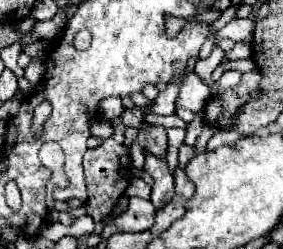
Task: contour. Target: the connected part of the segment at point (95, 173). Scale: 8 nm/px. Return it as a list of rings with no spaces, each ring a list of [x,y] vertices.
[[[121,118],[111,120],[113,124],[113,136],[107,140],[101,140],[101,144],[93,150],[85,152],[85,182],[87,182],[87,214],[95,220],[101,222],[105,216],[111,214],[119,198],[125,194],[129,180],[131,180],[131,158],[129,158],[129,148],[125,146],[125,124]]]

